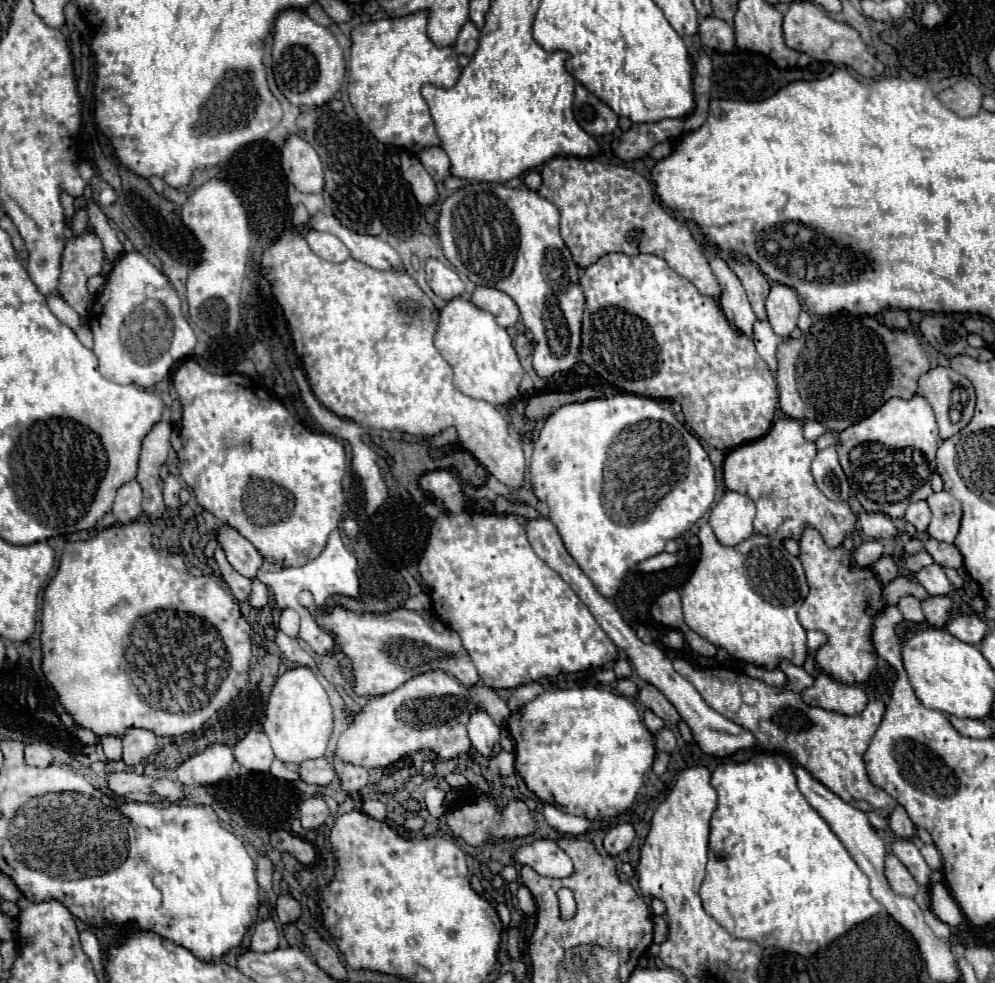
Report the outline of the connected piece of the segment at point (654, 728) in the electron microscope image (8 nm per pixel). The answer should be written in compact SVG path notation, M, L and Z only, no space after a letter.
M647 709L647 711L645 711L643 721L645 721L647 729L651 729L651 733L657 733L659 729L663 729L663 727L665 727L665 721L663 721L661 717L657 717L657 715L655 715L651 709Z

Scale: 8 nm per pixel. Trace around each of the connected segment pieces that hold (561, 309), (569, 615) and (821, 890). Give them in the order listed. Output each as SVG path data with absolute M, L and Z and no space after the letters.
M471 183L471 185L463 187L463 189L455 191L453 195L449 195L441 203L439 217L437 217L437 235L439 235L443 255L457 267L459 273L467 275L475 285L495 287L495 289L507 293L517 303L519 311L521 311L521 321L527 327L527 331L531 331L531 335L533 335L533 347L535 347L533 369L535 369L535 373L539 377L543 377L543 379L553 377L557 373L571 373L573 367L581 361L581 317L583 317L583 311L585 311L585 295L583 295L583 289L579 285L579 269L573 263L571 253L569 253L569 249L565 247L565 243L563 243L563 239L559 235L559 209L551 201L539 197L531 189L511 189L511 187L505 187L501 183Z
M437 469L425 473L419 479L419 487L424 492L427 492L426 495L431 498L441 500L441 511L439 511L437 519L431 525L429 545L427 545L427 549L425 549L425 553L423 553L421 561L419 561L421 579L427 581L427 585L431 587L431 599L433 599L433 609L435 609L437 617L447 627L451 627L453 631L459 633L463 647L467 649L471 661L477 667L477 673L479 673L481 681L487 687L493 687L493 689L511 689L511 687L519 687L519 685L525 685L525 683L535 683L535 681L545 679L545 677L555 677L559 673L579 673L579 671L587 671L587 669L597 669L597 667L609 665L615 659L617 649L615 649L613 641L607 637L607 633L603 633L601 625L595 621L595 617L591 615L591 611L581 603L581 599L577 597L577 593L559 577L559 573L555 573L543 559L539 559L535 555L535 551L531 549L531 545L527 541L525 527L523 527L523 523L519 523L517 515L471 515L465 509L465 495L462 487L459 481L457 481L457 477L450 470Z
M755 755L749 761L727 761L721 763L713 773L711 773L711 787L717 791L717 809L711 817L711 837L709 837L709 861L707 861L707 875L705 881L701 885L701 901L703 901L703 909L723 927L727 929L733 937L737 939L749 939L755 941L763 947L769 945L777 945L781 949L789 949L793 953L799 955L811 955L817 947L829 945L833 939L841 937L843 933L847 933L853 925L873 917L875 913L879 913L881 905L871 897L869 893L869 879L867 875L857 867L857 863L849 857L847 849L843 847L843 843L837 839L837 835L829 829L829 825L823 821L823 817L805 801L805 797L801 795L801 791L795 785L795 775L793 769L789 765L789 761L785 761L783 757L777 755Z

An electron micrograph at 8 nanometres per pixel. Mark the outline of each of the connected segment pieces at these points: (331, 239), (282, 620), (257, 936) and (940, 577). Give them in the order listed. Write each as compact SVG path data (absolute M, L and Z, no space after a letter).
M309 231L305 235L311 251L327 261L333 263L341 263L345 259L349 259L349 249L343 245L343 241L339 241L335 235L331 233L321 233L321 231Z
M283 609L279 617L279 629L289 637L297 637L299 633L299 615L293 609Z
M269 917L255 927L251 949L257 953L267 953L267 951L275 951L277 947L279 947L279 931L275 927L275 921Z
M937 563L923 567L913 577L927 589L929 595L949 595L951 593L951 583L945 575L945 569Z

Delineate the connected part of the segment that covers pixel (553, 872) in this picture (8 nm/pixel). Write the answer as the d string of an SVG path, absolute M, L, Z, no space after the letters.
M541 839L519 847L515 859L521 865L533 867L543 877L567 877L574 871L573 861L553 839Z

